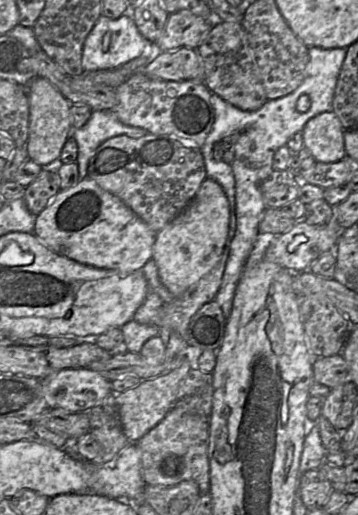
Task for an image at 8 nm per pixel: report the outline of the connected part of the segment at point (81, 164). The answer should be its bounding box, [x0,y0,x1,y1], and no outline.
[71,110,148,178]

